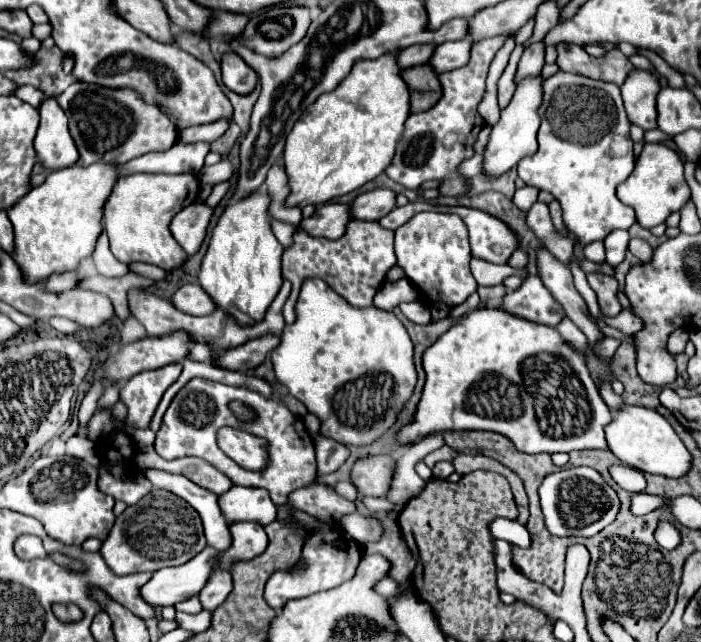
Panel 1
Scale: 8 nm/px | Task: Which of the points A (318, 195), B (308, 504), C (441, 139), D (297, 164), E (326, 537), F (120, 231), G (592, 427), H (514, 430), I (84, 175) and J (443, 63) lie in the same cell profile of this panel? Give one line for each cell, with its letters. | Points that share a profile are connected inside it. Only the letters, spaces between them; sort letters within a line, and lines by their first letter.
A D
B E
C
F
G H
I
J

